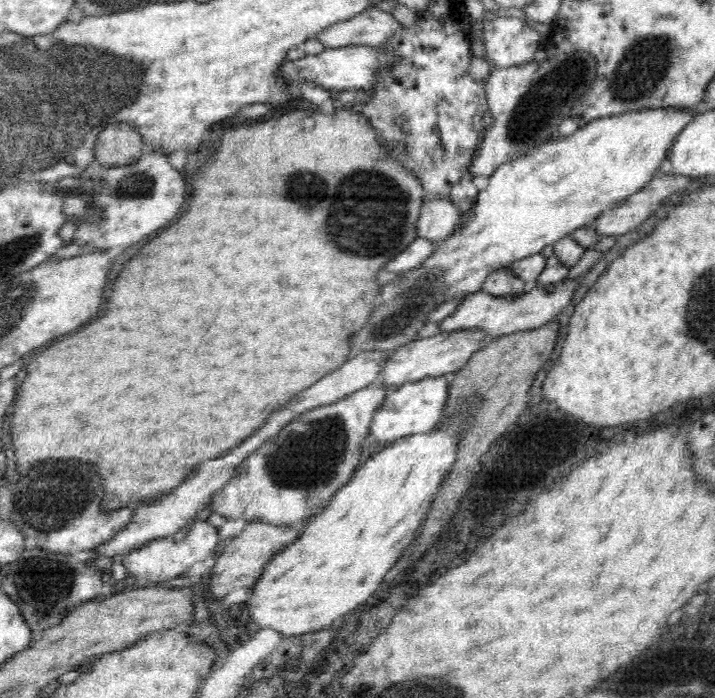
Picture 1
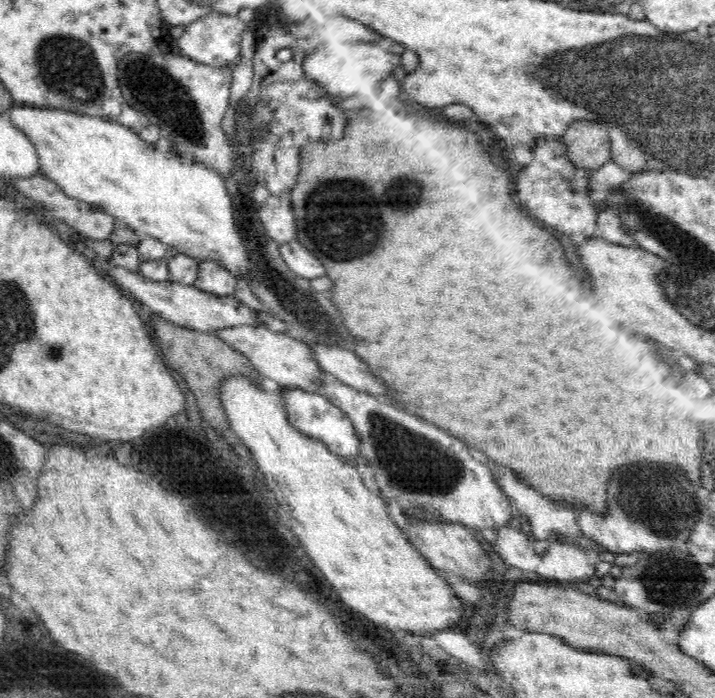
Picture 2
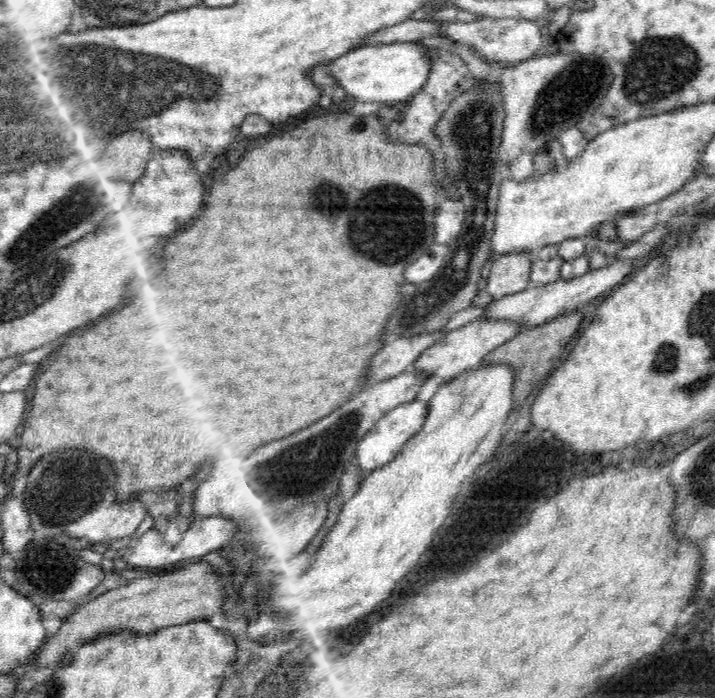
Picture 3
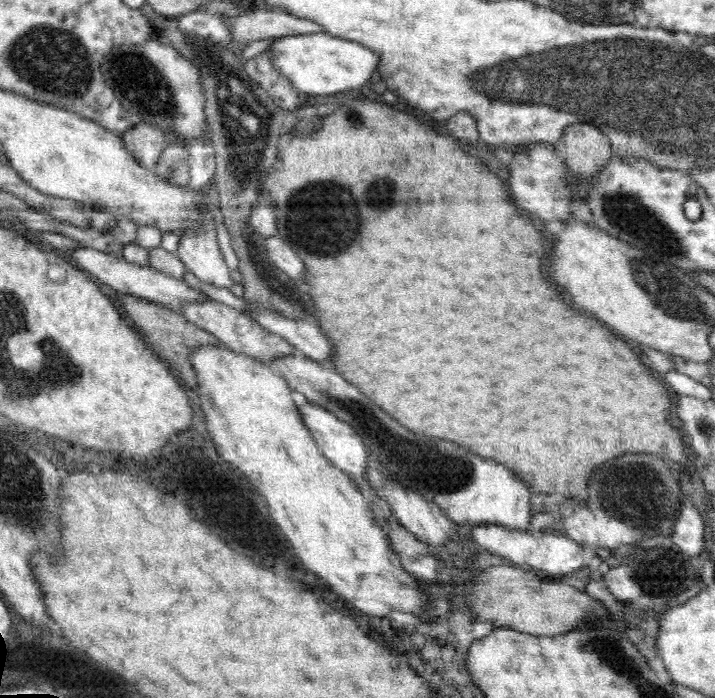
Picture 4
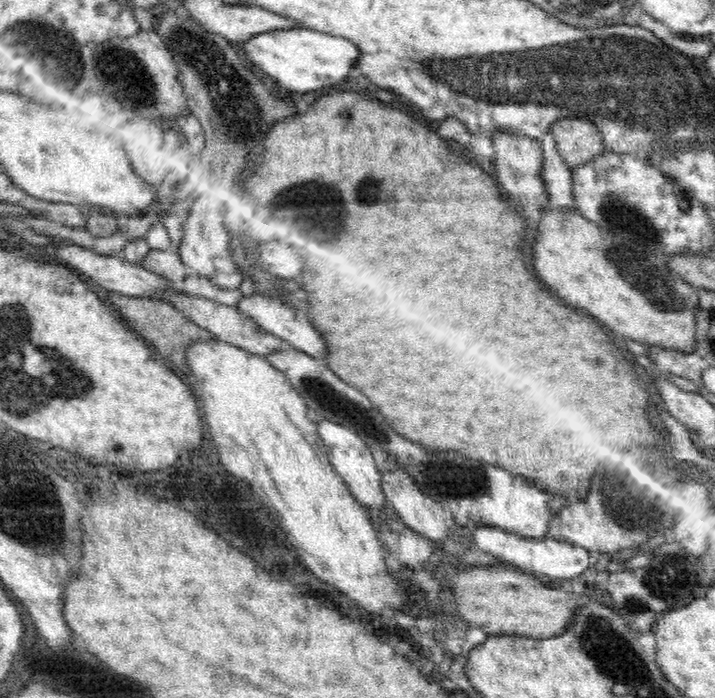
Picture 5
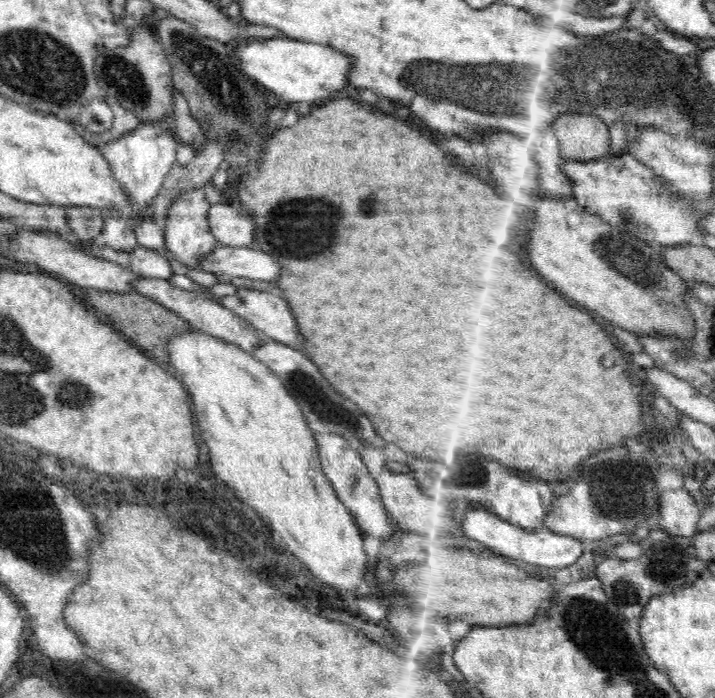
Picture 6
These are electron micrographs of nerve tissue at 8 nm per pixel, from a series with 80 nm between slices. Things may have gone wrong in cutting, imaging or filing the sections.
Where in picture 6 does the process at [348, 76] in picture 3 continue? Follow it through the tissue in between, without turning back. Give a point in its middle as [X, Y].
[288, 70]

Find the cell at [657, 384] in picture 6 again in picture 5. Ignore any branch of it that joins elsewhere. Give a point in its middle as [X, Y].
[704, 423]

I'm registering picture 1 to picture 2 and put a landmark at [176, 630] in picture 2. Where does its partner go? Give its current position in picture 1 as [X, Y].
[542, 626]

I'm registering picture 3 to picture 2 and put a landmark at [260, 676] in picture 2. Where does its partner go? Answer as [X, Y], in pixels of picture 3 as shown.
[461, 679]

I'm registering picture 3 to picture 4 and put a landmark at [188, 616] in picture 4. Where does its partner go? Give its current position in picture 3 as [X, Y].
[529, 623]

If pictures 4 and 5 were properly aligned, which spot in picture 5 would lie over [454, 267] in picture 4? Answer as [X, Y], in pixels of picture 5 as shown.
[447, 262]

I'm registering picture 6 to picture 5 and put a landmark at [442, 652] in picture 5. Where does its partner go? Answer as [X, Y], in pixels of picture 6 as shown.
[433, 640]

